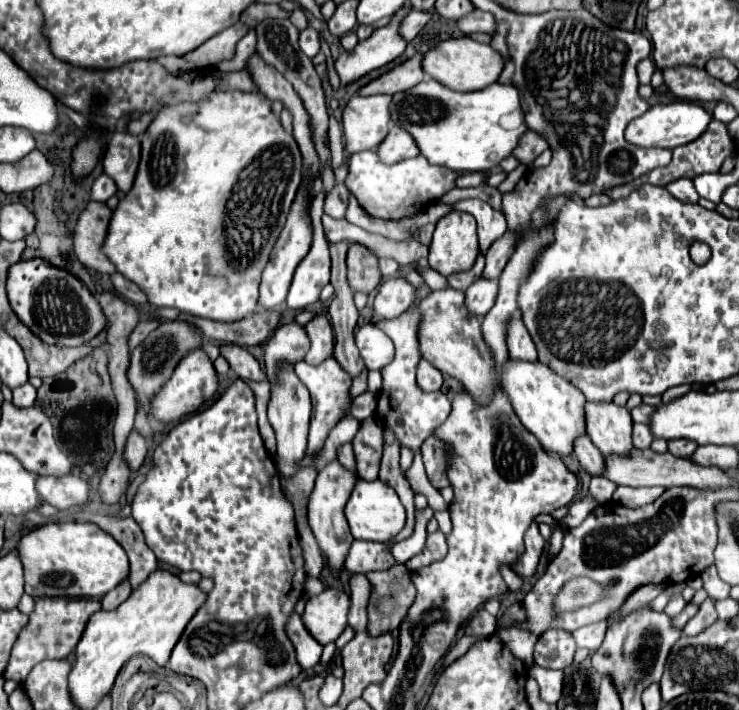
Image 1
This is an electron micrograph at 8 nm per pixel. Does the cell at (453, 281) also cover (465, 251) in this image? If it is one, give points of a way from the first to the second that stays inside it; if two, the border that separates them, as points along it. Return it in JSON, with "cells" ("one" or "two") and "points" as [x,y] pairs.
{"cells":"two","points":[[446,278],[454,273],[471,269],[480,251]]}

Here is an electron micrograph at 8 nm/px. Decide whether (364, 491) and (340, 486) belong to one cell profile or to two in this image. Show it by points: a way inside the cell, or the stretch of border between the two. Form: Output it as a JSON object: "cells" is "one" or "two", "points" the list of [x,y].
{"cells":"two","points":[[355,540],[345,516],[345,506],[359,478]]}

